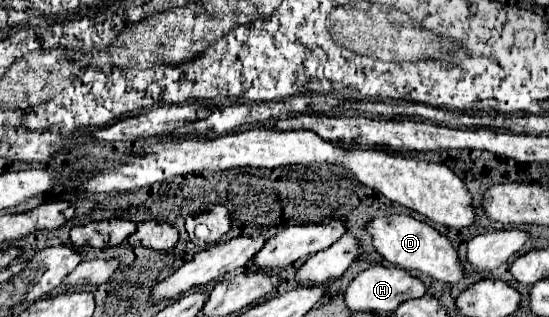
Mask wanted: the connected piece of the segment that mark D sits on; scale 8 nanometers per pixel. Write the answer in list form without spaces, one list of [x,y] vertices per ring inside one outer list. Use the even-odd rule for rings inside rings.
[[[381,216],[367,224],[367,232],[373,236],[375,250],[395,266],[431,276],[447,284],[457,284],[465,276],[465,270],[459,262],[459,254],[449,242],[449,238],[421,220],[415,220],[411,216]]]

